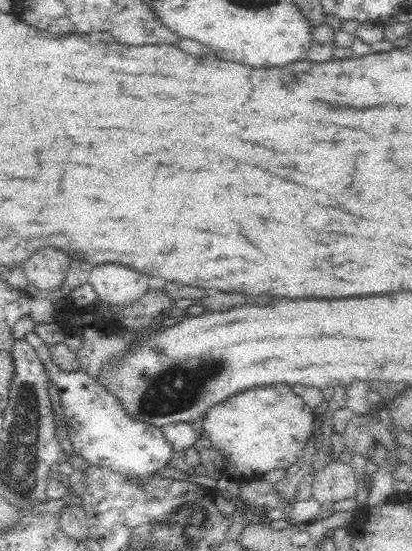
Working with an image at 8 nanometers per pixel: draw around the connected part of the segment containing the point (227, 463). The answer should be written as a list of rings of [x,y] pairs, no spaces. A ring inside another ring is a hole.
[[[260,386],[218,402],[205,412],[199,424],[222,454],[227,477],[239,482],[262,478],[276,468],[289,469],[301,456],[315,418],[313,409],[292,394],[290,386]]]

